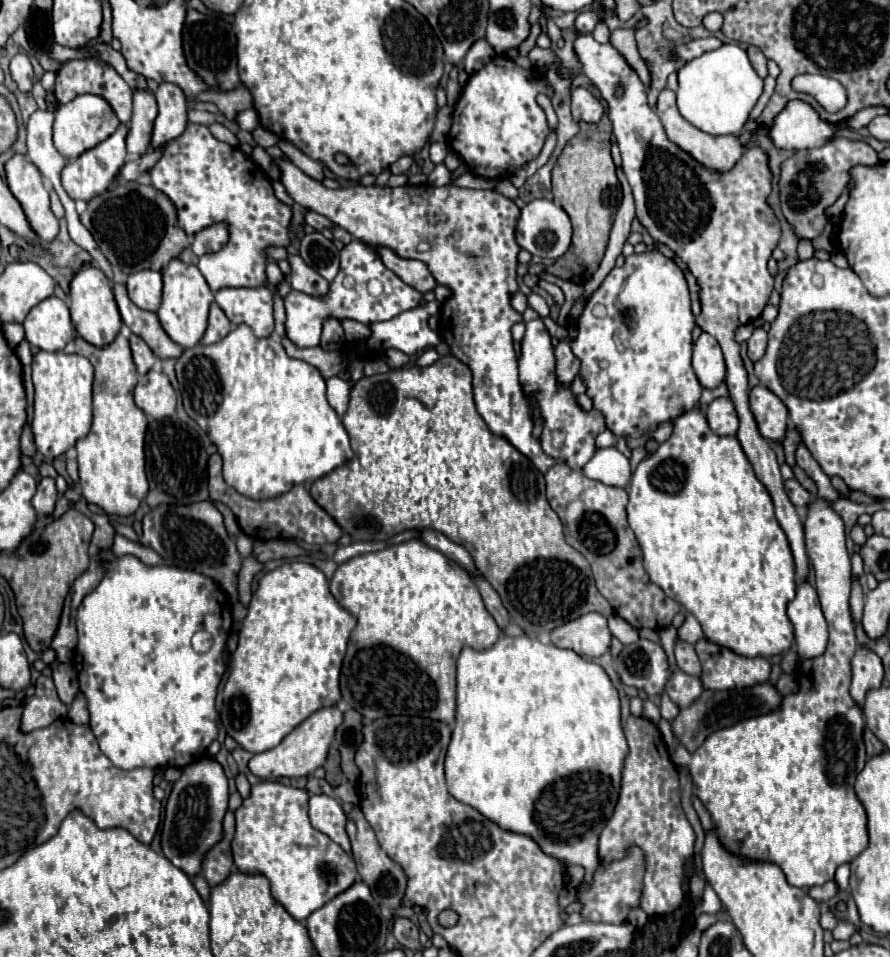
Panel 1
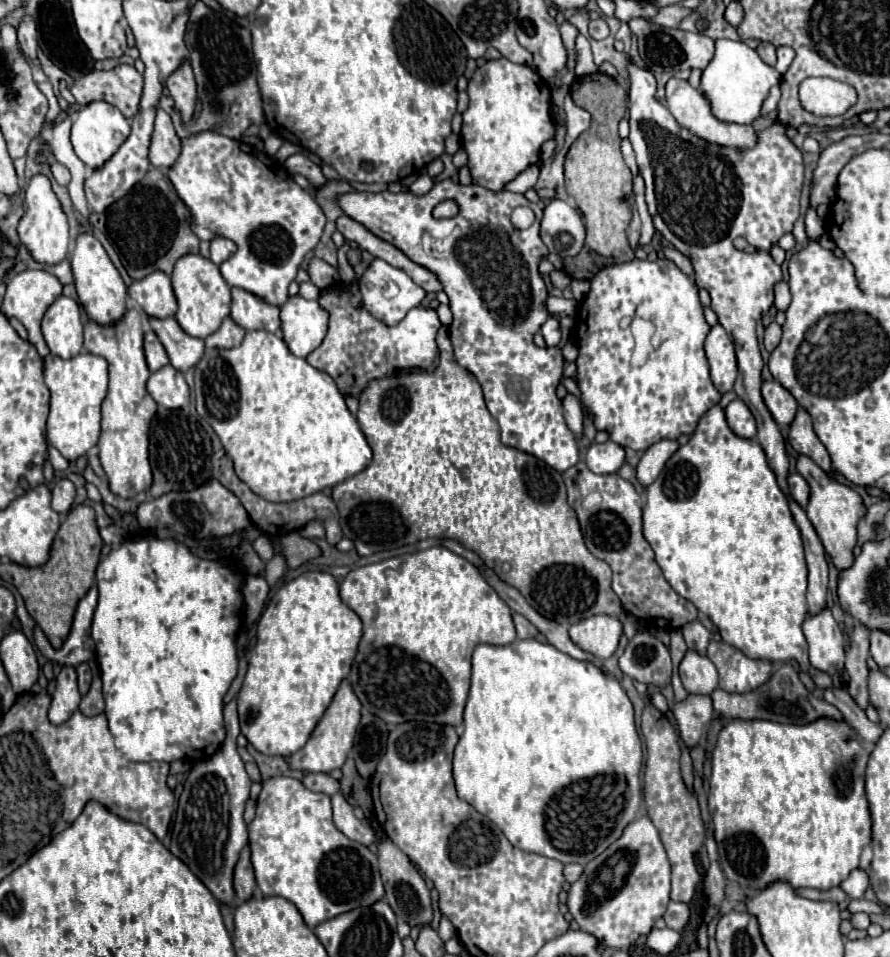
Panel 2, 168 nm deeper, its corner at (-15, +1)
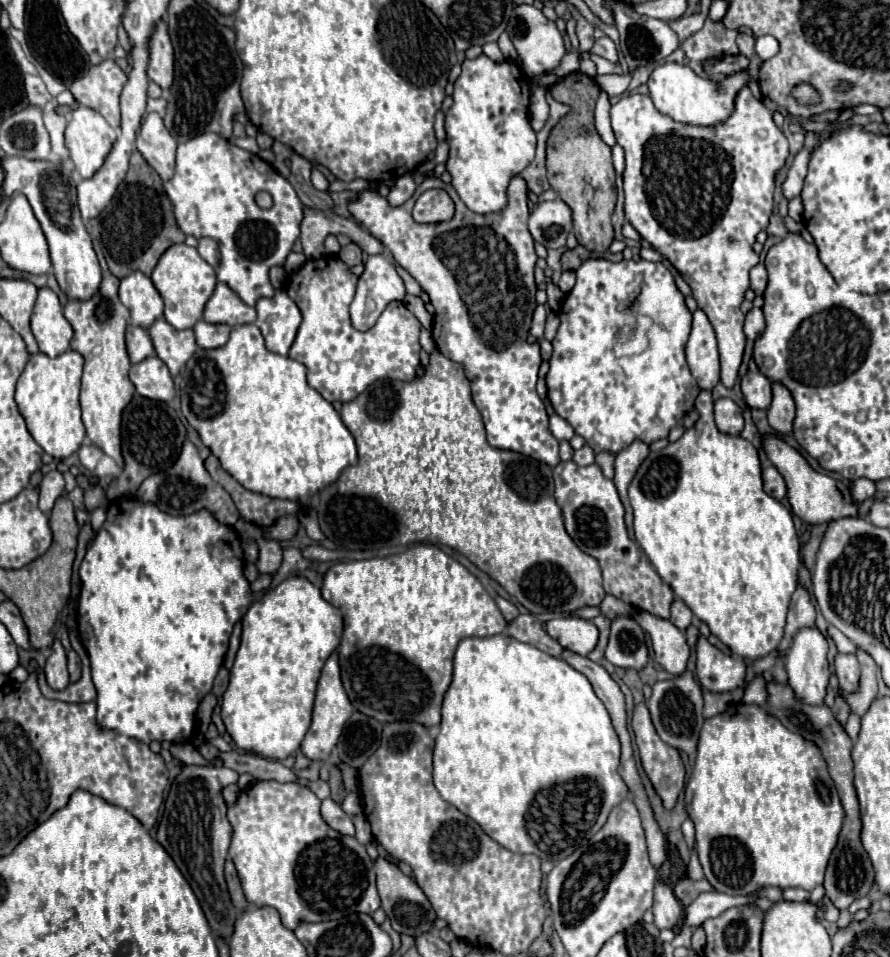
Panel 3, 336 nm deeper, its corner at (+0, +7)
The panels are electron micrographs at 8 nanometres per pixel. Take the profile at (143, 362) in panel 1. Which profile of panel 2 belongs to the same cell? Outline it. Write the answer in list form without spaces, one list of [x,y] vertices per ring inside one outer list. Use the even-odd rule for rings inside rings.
[[[145,328],[145,358],[147,358],[147,366],[151,372],[169,364],[167,352],[151,328]]]

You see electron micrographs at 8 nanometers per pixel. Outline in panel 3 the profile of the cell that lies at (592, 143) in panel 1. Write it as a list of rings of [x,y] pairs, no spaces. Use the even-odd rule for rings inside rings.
[[[572,72],[558,84],[550,86],[550,94],[552,98],[568,104],[570,112],[560,118],[560,122],[552,128],[548,136],[548,182],[558,192],[558,196],[572,208],[574,236],[578,244],[594,252],[606,252],[614,240],[610,216],[616,204],[616,186],[610,146],[600,138],[594,128],[594,104],[600,94],[598,84],[584,72]]]

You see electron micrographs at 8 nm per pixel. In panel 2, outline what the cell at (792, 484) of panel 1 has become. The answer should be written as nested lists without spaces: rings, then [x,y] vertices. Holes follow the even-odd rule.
[[[791,474],[787,482],[789,482],[791,498],[793,498],[801,508],[805,508],[807,502],[809,502],[809,494],[811,494],[807,480],[805,480],[801,474]]]

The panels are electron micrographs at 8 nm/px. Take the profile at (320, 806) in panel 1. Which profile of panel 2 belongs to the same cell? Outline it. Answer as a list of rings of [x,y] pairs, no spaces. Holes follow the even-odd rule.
[[[341,794],[331,796],[331,802],[333,802],[333,822],[347,838],[351,838],[359,844],[365,844],[365,846],[375,842],[373,828],[369,828],[367,824],[363,824],[361,820],[355,818],[351,804]]]

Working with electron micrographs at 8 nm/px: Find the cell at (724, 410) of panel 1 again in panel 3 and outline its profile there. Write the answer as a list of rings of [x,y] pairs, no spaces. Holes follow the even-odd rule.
[[[718,398],[714,404],[714,418],[716,418],[716,426],[720,432],[724,434],[740,434],[744,428],[744,416],[742,416],[742,408],[730,400],[730,398]]]

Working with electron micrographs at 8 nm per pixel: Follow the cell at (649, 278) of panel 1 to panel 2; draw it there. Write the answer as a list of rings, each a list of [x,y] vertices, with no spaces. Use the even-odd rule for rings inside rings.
[[[659,258],[655,262],[649,262],[649,260],[631,260],[631,262],[623,262],[623,264],[613,264],[613,266],[607,266],[603,268],[601,272],[597,272],[597,276],[591,280],[591,290],[587,294],[587,298],[583,300],[581,308],[579,308],[579,314],[581,316],[577,322],[575,322],[575,338],[577,338],[577,348],[579,348],[579,356],[577,356],[577,378],[579,378],[579,388],[581,388],[581,404],[585,404],[593,414],[595,414],[595,426],[597,430],[607,430],[611,434],[611,440],[621,444],[623,448],[633,448],[633,450],[647,450],[651,444],[663,440],[663,438],[679,438],[681,434],[691,434],[697,426],[697,420],[711,408],[719,402],[721,394],[719,390],[713,386],[711,378],[709,378],[709,362],[707,362],[707,356],[705,356],[705,350],[703,350],[703,342],[709,334],[709,324],[705,322],[703,318],[703,306],[699,302],[699,288],[695,284],[693,278],[689,278],[687,274],[683,274],[671,260],[667,258]],[[639,312],[641,318],[647,318],[655,324],[655,336],[653,336],[653,352],[649,354],[647,362],[643,366],[631,366],[631,352],[633,352],[633,334],[629,328],[621,328],[621,320],[623,318],[633,318],[635,314]]]

